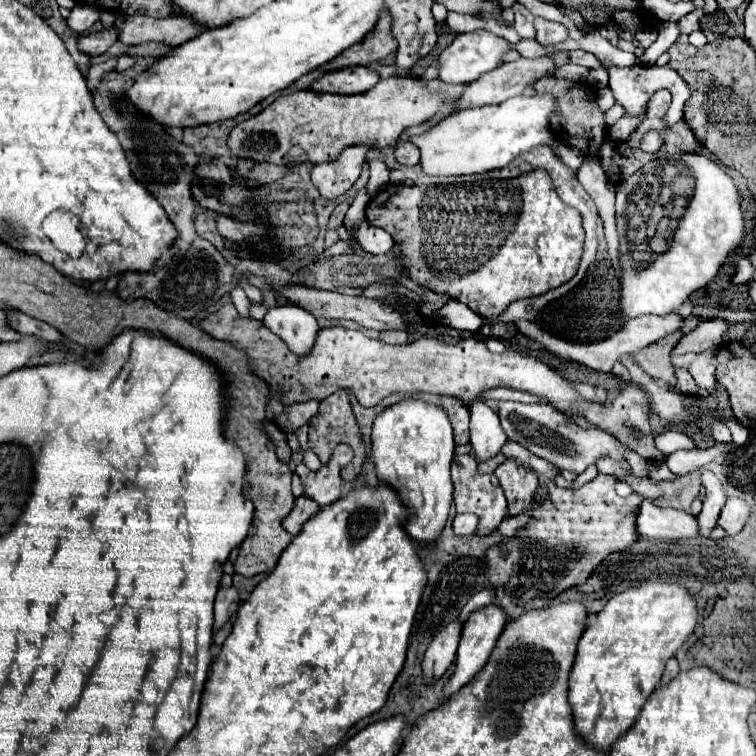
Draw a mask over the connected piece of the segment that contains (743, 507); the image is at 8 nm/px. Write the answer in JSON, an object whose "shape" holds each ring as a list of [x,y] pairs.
{"shape":[[[729,497],[725,507],[721,509],[719,525],[727,531],[727,535],[737,535],[745,527],[749,515],[751,515],[751,507],[745,499]]]}

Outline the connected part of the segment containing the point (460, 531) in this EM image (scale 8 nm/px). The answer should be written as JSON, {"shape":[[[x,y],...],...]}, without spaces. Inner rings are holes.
{"shape":[[[455,515],[453,519],[453,531],[461,537],[469,537],[469,535],[475,535],[477,533],[477,517],[475,515]]]}

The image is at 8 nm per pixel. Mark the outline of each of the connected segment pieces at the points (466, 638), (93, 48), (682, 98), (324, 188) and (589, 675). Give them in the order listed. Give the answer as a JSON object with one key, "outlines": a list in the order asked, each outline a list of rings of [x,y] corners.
{"outlines":[[[[493,603],[493,605],[487,605],[487,607],[483,607],[483,609],[479,609],[479,611],[475,611],[475,613],[469,615],[469,619],[465,621],[463,631],[461,631],[461,641],[459,641],[455,671],[453,671],[453,675],[449,677],[449,681],[445,683],[445,687],[443,687],[445,699],[451,697],[453,693],[457,693],[463,685],[467,685],[467,683],[485,667],[485,663],[487,663],[491,651],[495,649],[497,639],[499,639],[499,635],[503,633],[505,625],[507,625],[507,617],[505,617],[505,613],[501,611],[501,607],[497,607],[495,603]]],[[[109,27],[109,29],[101,29],[97,33],[87,33],[81,35],[79,39],[79,49],[87,55],[101,55],[105,53],[115,41],[119,41],[119,31],[117,27]]],[[[609,65],[605,69],[609,71],[609,89],[613,91],[617,103],[621,103],[627,113],[641,113],[643,115],[649,97],[657,89],[669,89],[673,95],[673,101],[671,101],[671,107],[667,111],[667,125],[673,125],[679,119],[683,119],[683,107],[691,99],[691,91],[689,91],[687,83],[671,67],[667,67],[667,65],[665,67],[655,67],[655,65],[653,67],[639,67],[639,65],[615,67],[615,65]]],[[[353,145],[347,147],[335,161],[315,165],[311,171],[311,181],[319,193],[327,199],[345,193],[357,181],[369,149],[371,147],[367,145]]],[[[645,581],[641,587],[617,593],[609,599],[609,603],[597,613],[595,623],[585,629],[569,677],[569,703],[573,707],[575,729],[587,739],[587,743],[607,751],[611,743],[635,723],[645,699],[659,685],[667,659],[671,659],[695,631],[697,615],[699,607],[695,595],[679,583]]]]}

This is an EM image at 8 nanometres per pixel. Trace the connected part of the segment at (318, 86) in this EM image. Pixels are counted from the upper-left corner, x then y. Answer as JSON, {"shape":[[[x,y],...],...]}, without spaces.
{"shape":[[[351,65],[337,71],[325,73],[321,79],[317,79],[311,89],[321,93],[341,93],[341,95],[355,95],[365,93],[379,81],[379,73],[365,67],[365,65]]]}

